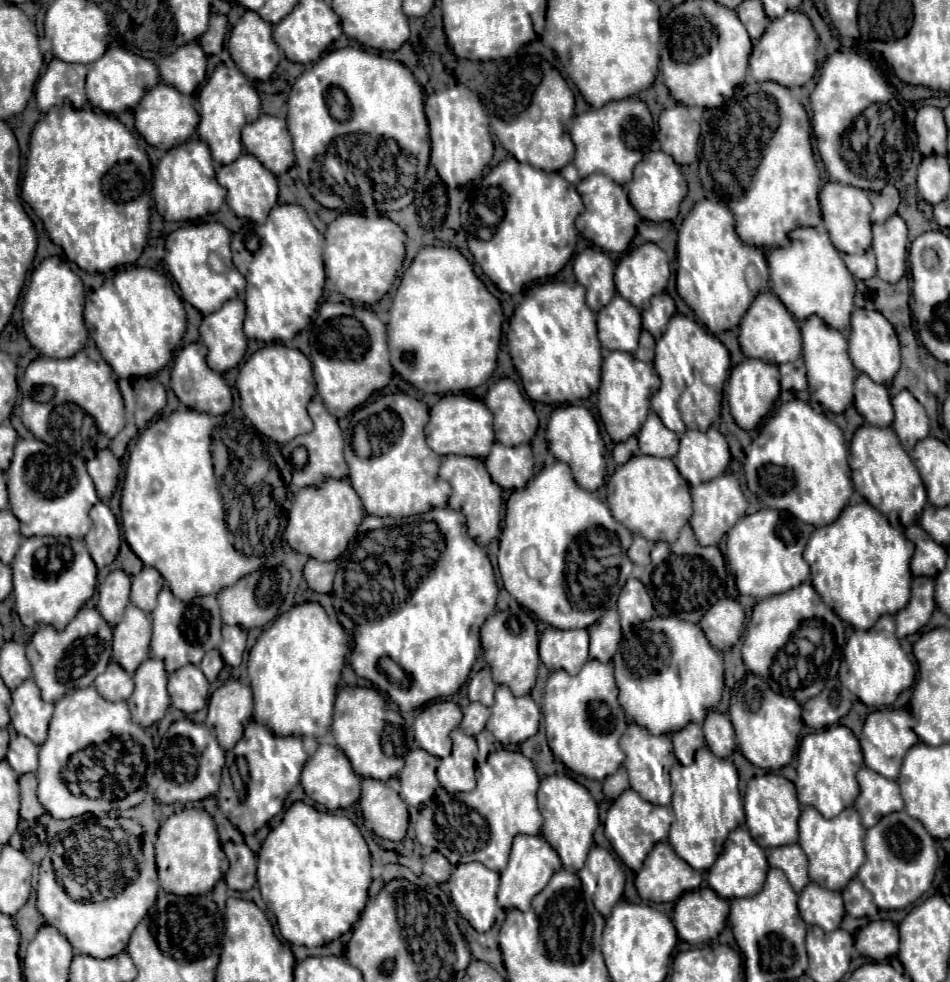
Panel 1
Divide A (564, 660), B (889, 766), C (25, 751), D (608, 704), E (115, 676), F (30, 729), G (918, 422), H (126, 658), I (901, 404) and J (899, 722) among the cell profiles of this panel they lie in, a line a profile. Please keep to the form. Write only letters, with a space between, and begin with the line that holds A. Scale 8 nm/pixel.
A
B J
C
D
E
F
G I
H

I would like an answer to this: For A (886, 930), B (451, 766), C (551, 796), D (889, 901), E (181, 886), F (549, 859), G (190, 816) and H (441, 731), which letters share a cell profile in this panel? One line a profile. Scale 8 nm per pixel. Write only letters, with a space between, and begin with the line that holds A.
A
B
C
D
E G
F
H

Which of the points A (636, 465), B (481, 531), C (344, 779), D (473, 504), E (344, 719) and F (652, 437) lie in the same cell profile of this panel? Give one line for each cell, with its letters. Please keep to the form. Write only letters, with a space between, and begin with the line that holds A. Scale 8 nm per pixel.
A
B D
C
E
F

